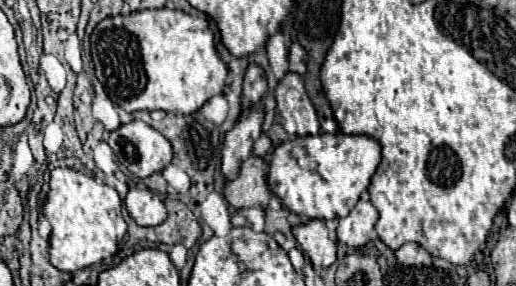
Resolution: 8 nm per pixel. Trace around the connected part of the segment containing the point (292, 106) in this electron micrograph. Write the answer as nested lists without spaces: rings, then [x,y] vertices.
[[[286,73],[276,87],[276,103],[282,117],[282,127],[290,135],[318,135],[316,109],[304,89],[298,73]]]

